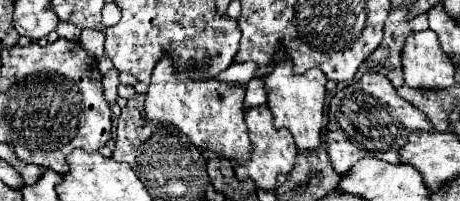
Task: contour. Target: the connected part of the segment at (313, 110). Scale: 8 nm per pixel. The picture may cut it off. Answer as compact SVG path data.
M283 50L277 52L279 64L265 78L265 88L269 92L269 108L273 114L273 126L287 128L293 134L293 140L299 150L315 150L321 144L321 122L323 122L323 106L325 106L325 74L317 68L307 70L307 74L293 74L287 70L287 60Z

